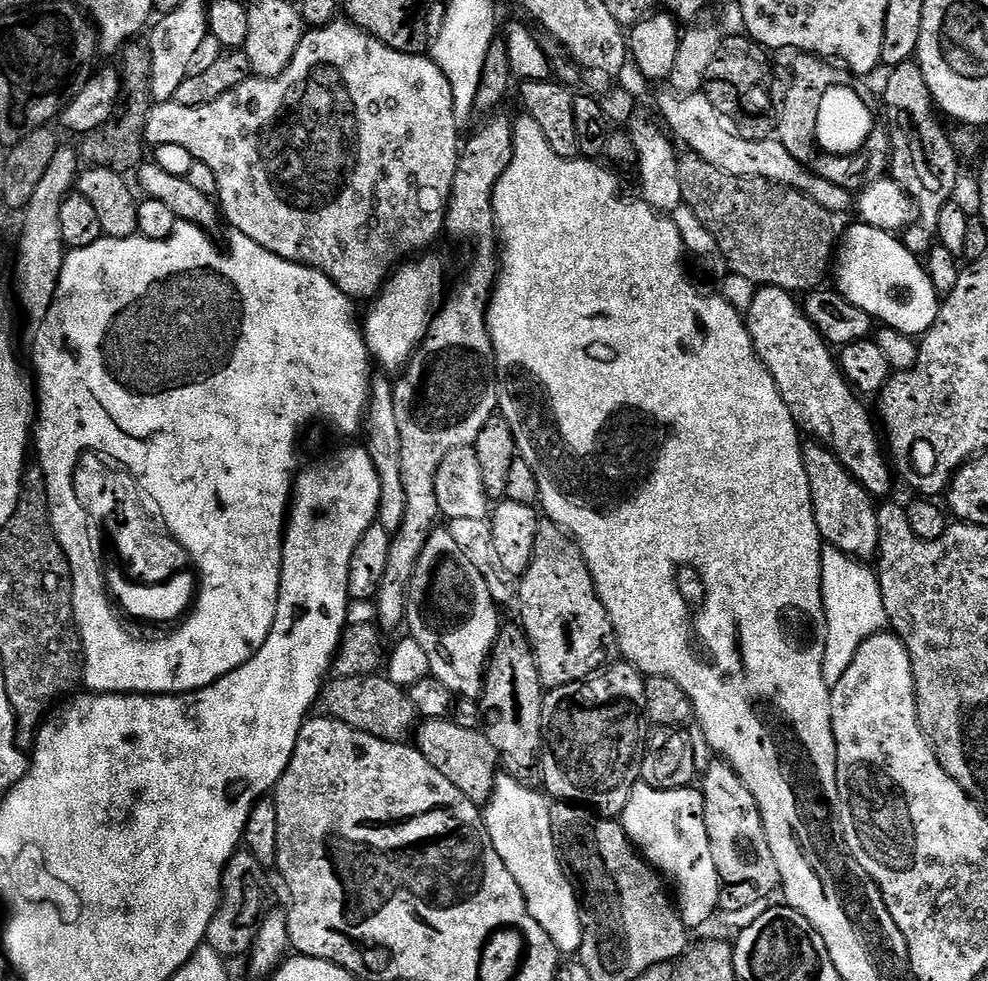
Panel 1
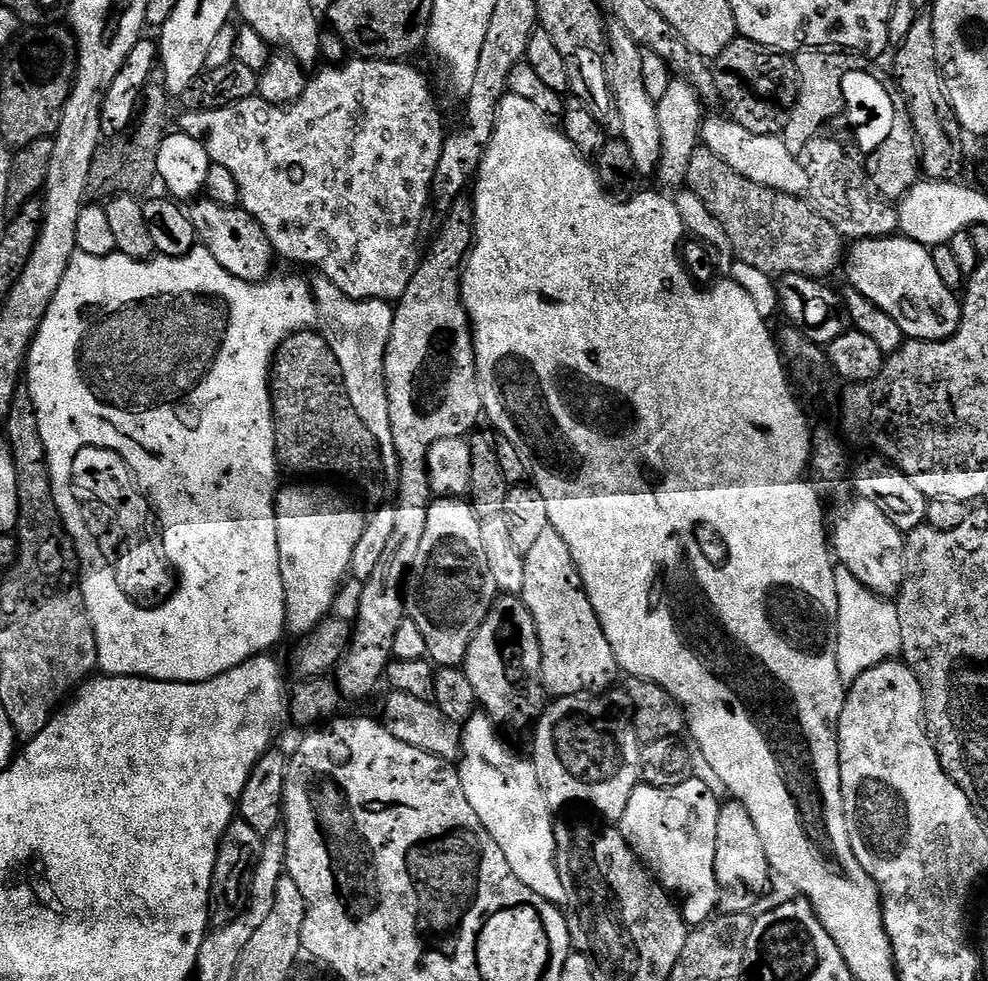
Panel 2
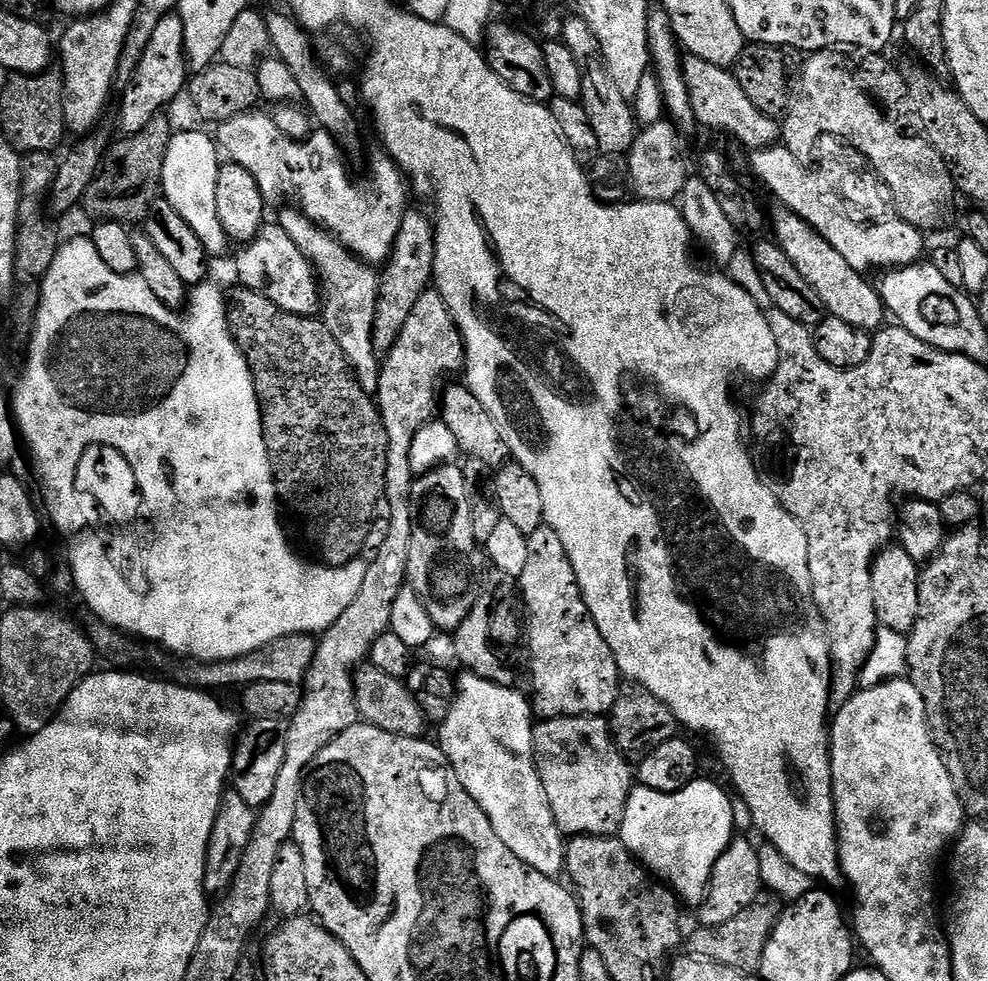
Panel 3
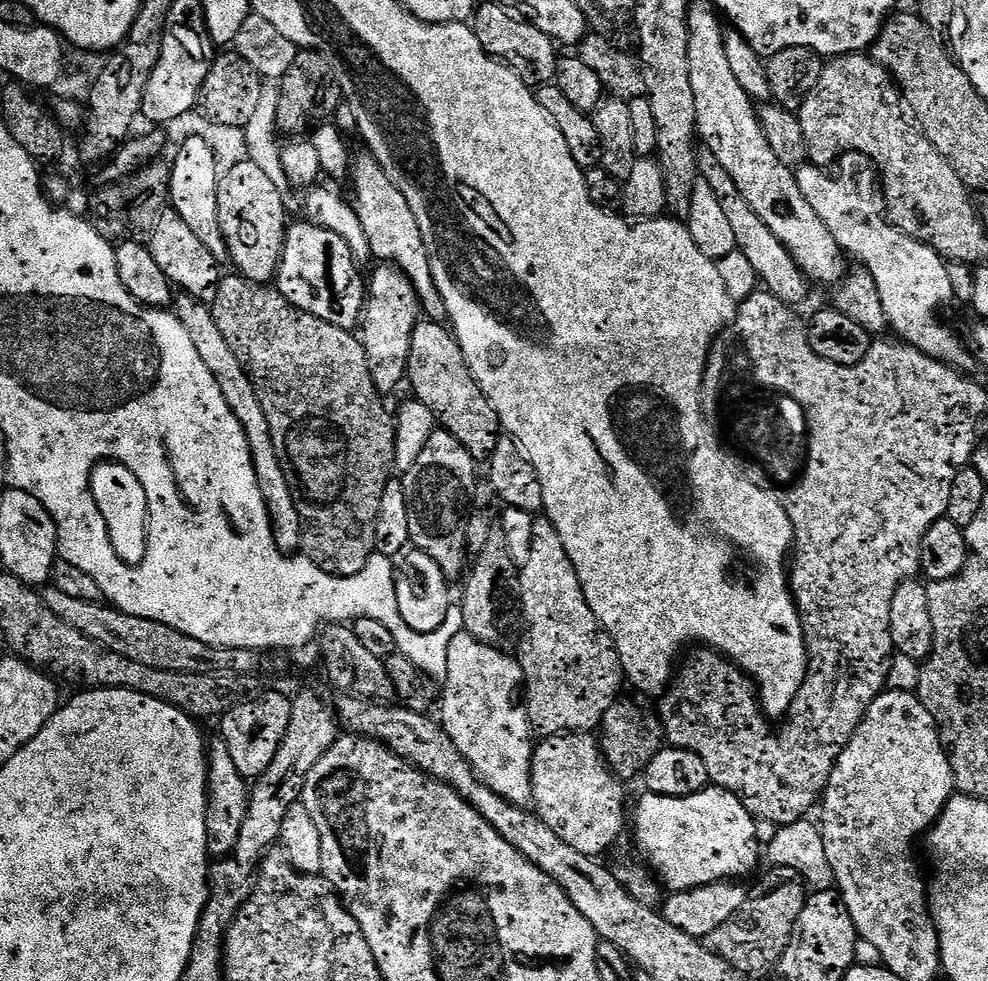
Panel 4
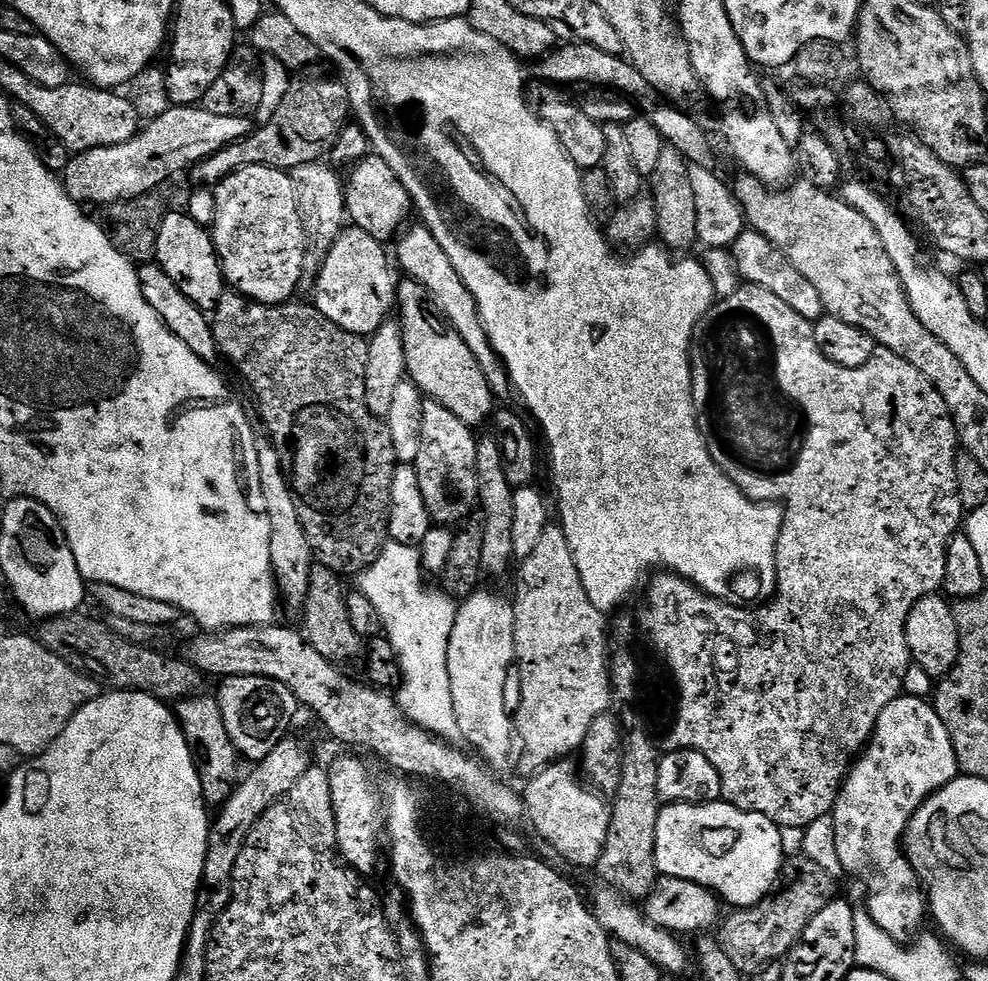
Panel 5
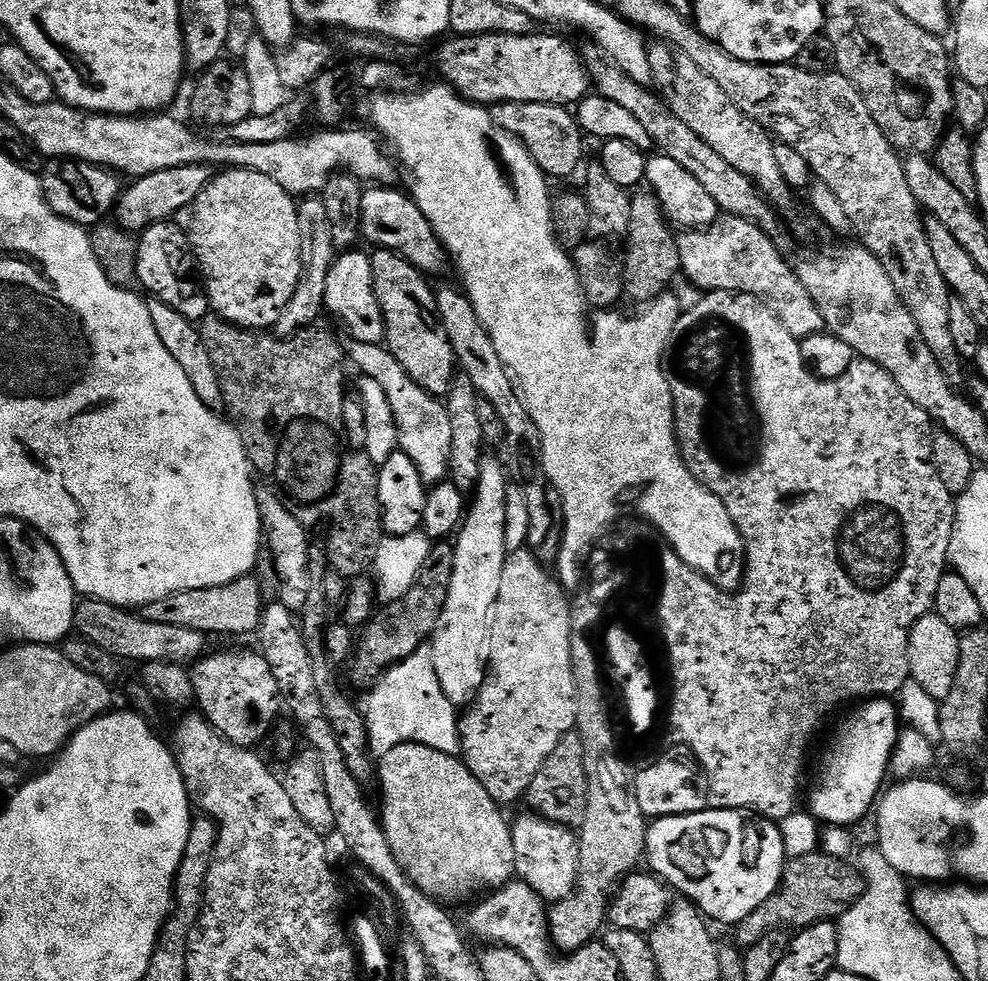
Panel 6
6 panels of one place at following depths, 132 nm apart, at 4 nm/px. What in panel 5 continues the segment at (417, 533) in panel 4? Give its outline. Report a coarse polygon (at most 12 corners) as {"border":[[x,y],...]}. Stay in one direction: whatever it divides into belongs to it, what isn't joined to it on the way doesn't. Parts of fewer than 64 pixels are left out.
{"border":[[422,406],[417,476],[433,525],[477,507],[473,429]]}

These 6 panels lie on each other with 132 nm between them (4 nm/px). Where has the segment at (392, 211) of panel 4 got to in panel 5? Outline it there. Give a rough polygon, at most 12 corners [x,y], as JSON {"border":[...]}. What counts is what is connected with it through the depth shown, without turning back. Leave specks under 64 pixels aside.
{"border":[[423,226],[401,231],[396,260],[470,346],[488,381],[504,365],[474,298]]}

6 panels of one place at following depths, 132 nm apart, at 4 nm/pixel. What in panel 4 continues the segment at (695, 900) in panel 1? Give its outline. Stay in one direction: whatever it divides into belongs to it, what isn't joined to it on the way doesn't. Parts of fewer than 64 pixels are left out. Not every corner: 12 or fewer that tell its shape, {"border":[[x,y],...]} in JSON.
{"border":[[715,786],[644,794],[636,840],[672,892],[744,878],[756,823]]}

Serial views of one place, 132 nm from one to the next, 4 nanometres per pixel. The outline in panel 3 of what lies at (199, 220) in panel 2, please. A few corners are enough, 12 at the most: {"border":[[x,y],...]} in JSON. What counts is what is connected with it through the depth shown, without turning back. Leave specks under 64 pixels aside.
{"border":[[279,223],[236,256],[239,283],[317,315],[316,269]]}

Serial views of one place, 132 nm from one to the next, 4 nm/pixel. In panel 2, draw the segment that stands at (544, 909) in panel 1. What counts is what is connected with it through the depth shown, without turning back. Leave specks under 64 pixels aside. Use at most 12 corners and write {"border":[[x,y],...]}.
{"border":[[483,710],[462,724],[462,794],[518,882],[554,905],[553,809]]}

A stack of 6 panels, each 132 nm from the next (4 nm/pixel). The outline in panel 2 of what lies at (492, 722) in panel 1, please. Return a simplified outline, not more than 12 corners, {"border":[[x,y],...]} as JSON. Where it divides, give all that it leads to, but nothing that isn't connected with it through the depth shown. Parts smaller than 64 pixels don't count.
{"border":[[497,595],[462,669],[493,724],[546,707],[542,646],[519,595]]}

